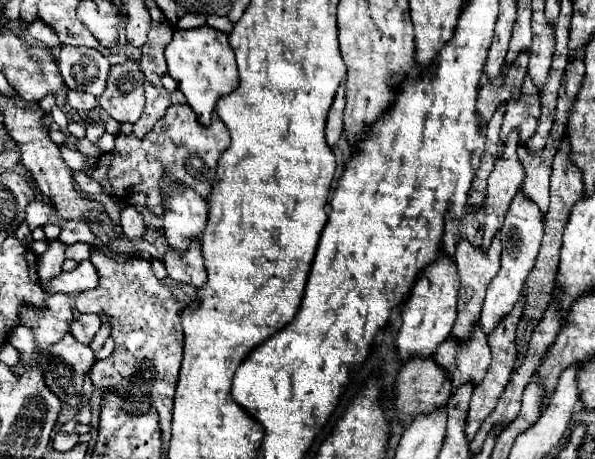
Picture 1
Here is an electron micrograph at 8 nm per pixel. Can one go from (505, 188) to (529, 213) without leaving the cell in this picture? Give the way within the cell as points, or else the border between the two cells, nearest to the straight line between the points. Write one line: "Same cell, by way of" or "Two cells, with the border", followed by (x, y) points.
Two cells, with the border (500, 233), (502, 225), (505, 221), (506, 213), (509, 211), (510, 208), (510, 201), (513, 201), (513, 198), (517, 195), (517, 192), (520, 191)

